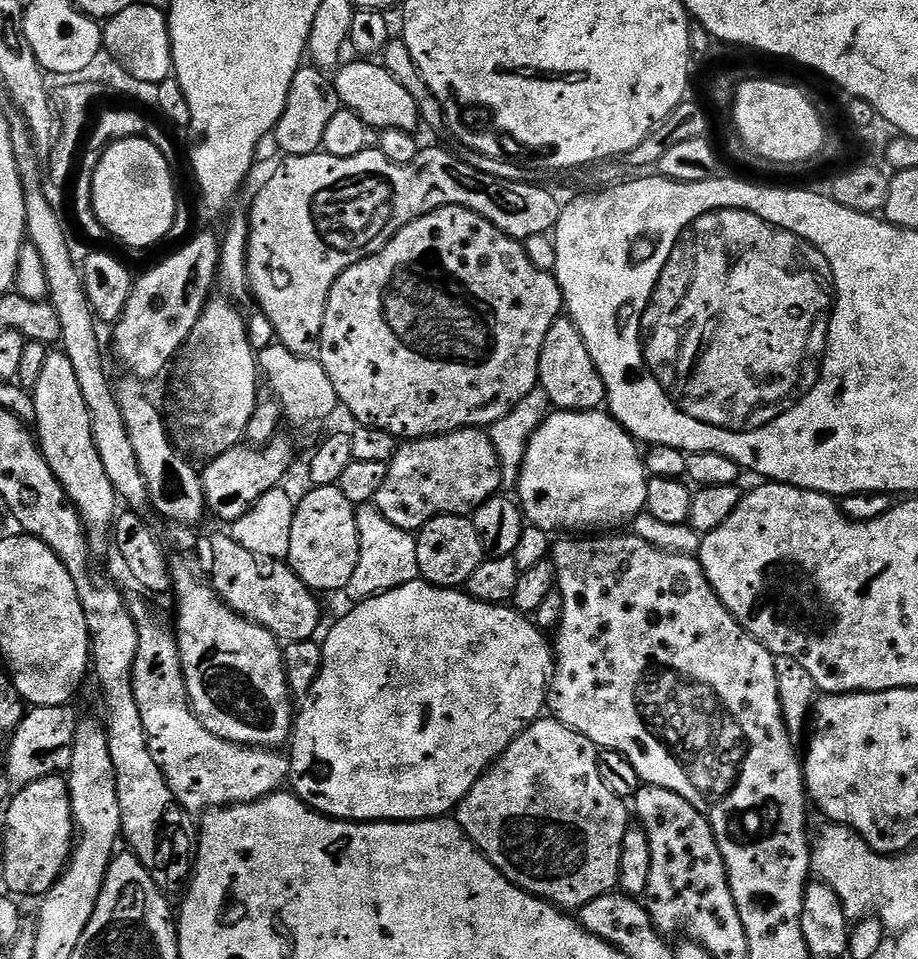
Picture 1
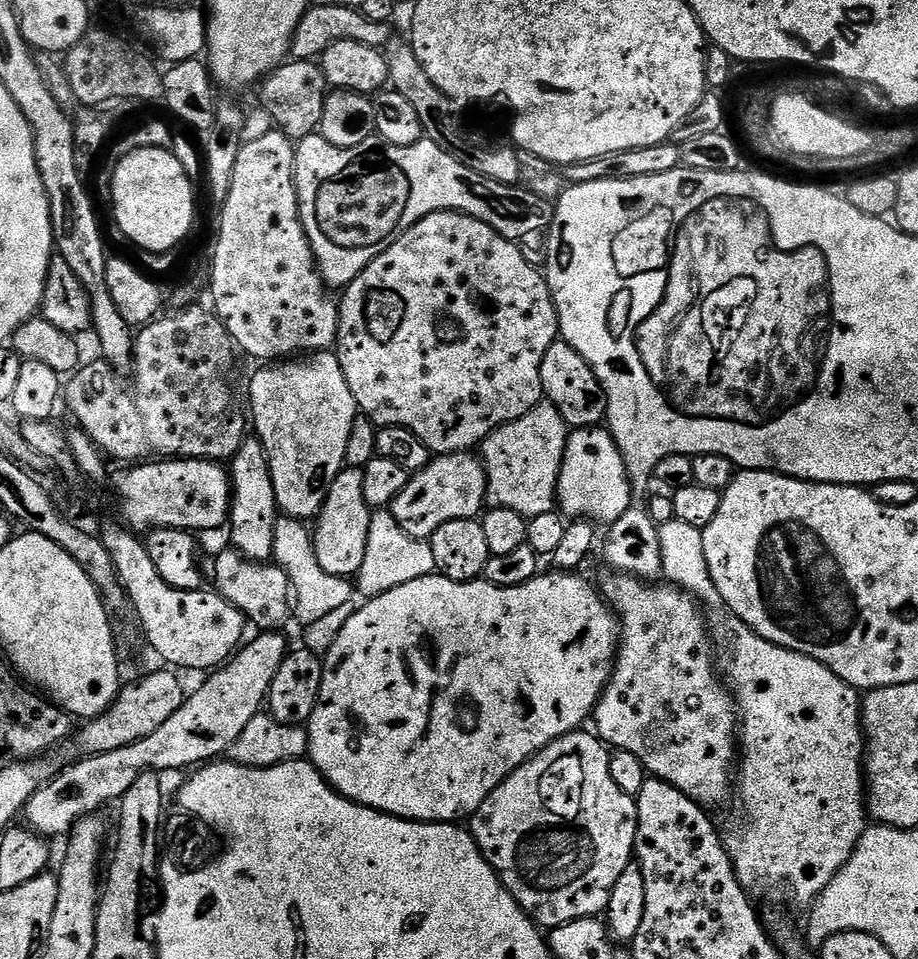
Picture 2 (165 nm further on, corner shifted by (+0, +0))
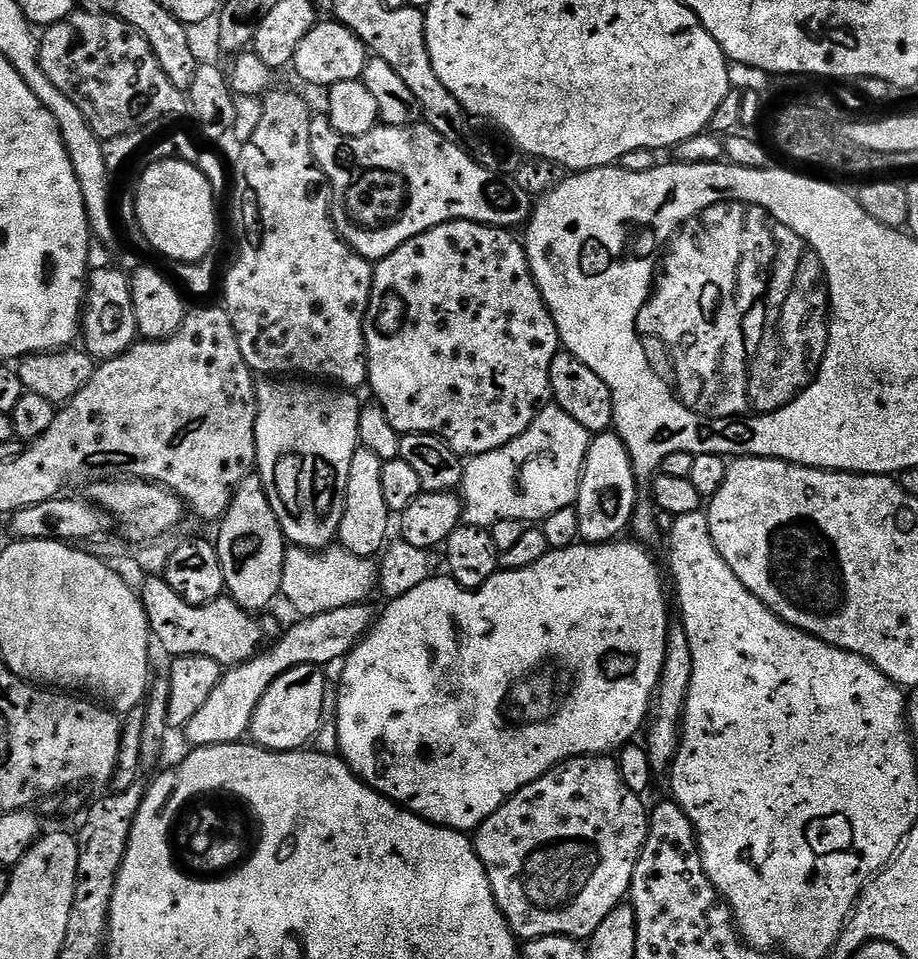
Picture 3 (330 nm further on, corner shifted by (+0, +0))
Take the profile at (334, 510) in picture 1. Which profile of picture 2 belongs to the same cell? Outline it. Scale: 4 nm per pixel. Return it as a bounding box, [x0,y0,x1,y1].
[312,467,373,577]

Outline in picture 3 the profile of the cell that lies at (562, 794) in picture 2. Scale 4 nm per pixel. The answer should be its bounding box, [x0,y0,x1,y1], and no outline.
[474,755,650,942]

